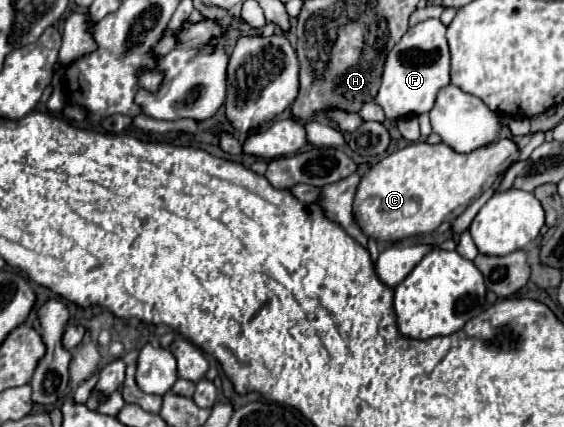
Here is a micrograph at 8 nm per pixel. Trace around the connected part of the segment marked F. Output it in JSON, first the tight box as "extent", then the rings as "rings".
{"extent":[375,19,449,119],"rings":[[[427,19],[417,23],[387,55],[383,81],[375,103],[385,109],[389,119],[427,113],[435,103],[437,91],[449,85],[449,47],[445,31],[447,27],[441,23],[441,19]]]}

